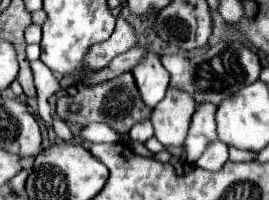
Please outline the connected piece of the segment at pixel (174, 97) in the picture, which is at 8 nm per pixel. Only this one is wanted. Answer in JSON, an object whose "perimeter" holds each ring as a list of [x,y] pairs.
{"perimeter":[[[168,86],[166,96],[156,104],[150,118],[154,126],[154,136],[162,142],[164,148],[184,146],[194,110],[196,102],[188,92]]]}

